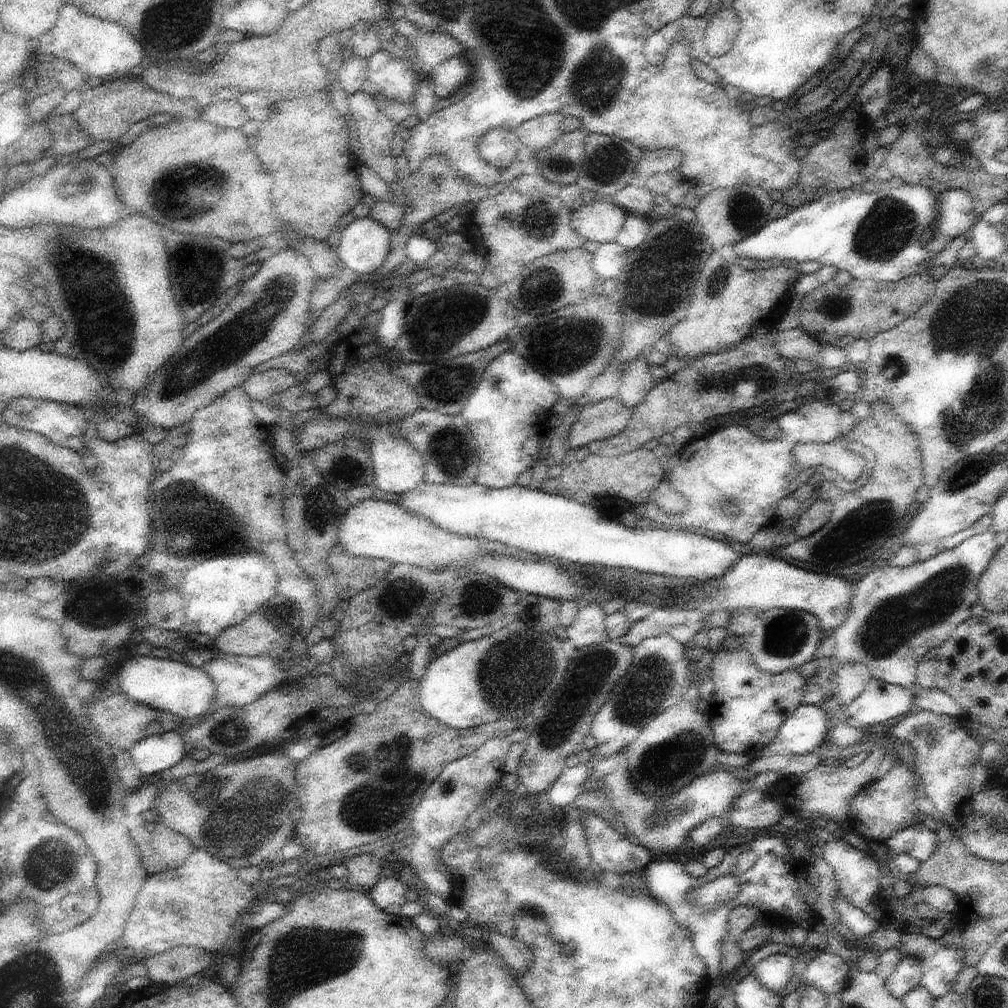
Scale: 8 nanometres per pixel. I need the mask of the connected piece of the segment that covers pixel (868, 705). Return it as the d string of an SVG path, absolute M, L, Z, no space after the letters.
M871 677L864 692L848 706L848 714L860 724L870 726L914 711L913 700L910 689Z

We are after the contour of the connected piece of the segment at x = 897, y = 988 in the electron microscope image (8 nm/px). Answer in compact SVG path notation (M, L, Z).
M904 955L895 973L885 983L894 996L903 999L916 985L921 984L922 975L921 962L912 955Z

